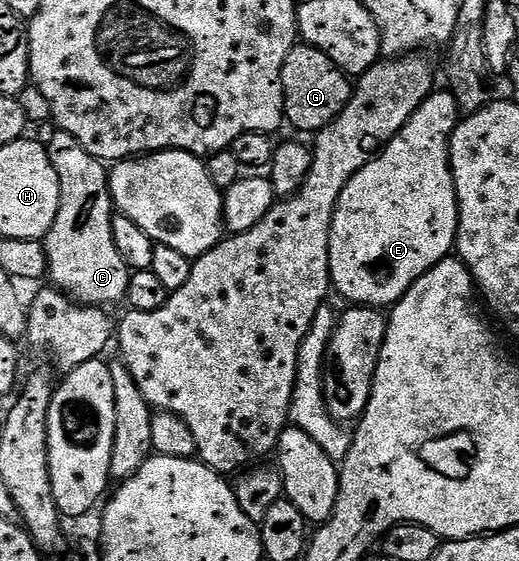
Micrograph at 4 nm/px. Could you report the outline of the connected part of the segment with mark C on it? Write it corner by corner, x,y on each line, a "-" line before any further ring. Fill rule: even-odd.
54,129
54,134
47,141
47,149
51,156
51,164
55,168
55,176
59,176
61,189
61,203
59,212
55,216
55,224
51,224
48,234
43,241
47,260
49,261
48,281
56,289
65,291
70,298
87,306
112,307
112,302
117,302
126,297
131,271
123,256
119,256
119,248
115,248
115,236
111,236
111,224
115,207
113,197
109,191
109,170
101,159
91,156
75,136
66,130

